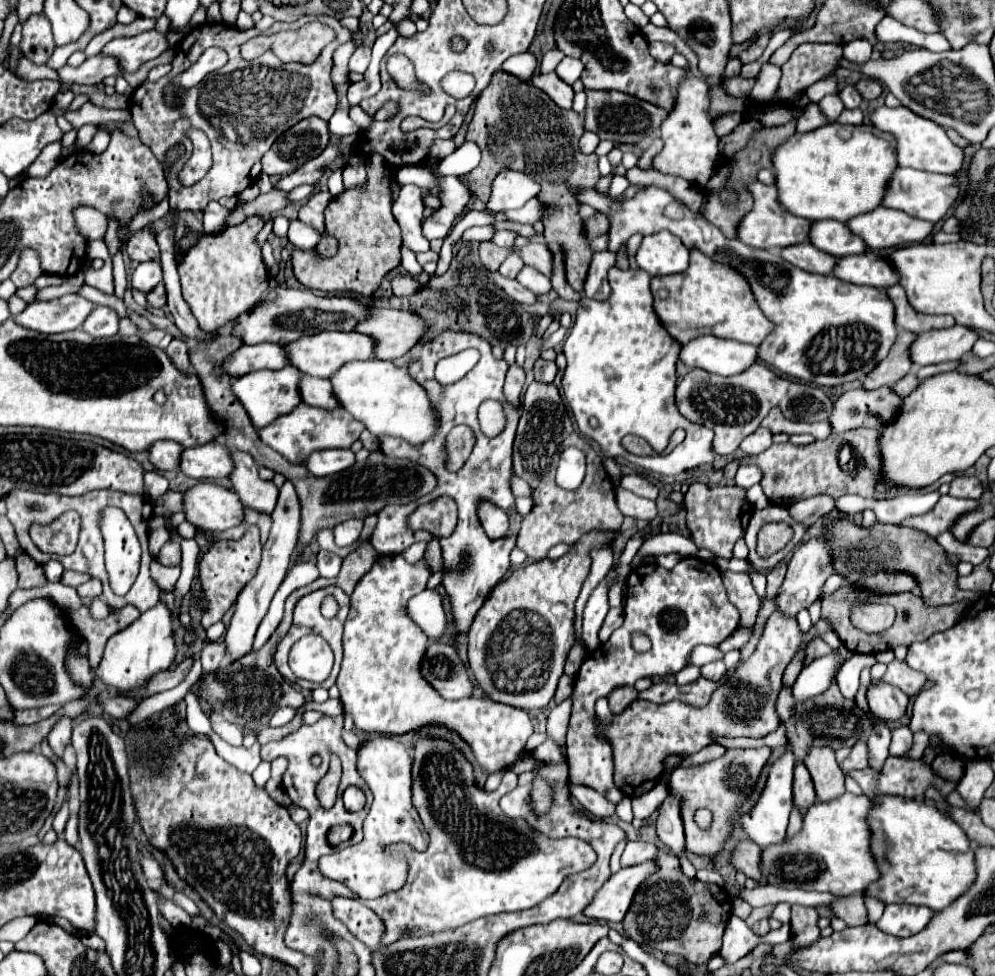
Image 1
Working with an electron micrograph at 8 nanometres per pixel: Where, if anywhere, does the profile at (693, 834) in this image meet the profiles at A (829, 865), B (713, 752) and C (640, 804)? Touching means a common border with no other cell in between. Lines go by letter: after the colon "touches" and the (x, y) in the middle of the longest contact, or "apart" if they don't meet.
A: apart
B: touches (703, 762)
C: touches (667, 787)

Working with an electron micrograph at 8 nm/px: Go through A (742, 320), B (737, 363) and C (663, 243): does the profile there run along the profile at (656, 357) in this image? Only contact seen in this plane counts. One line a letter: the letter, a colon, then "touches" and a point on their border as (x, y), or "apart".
A: touches (659, 318)
B: touches (679, 352)
C: touches (646, 271)

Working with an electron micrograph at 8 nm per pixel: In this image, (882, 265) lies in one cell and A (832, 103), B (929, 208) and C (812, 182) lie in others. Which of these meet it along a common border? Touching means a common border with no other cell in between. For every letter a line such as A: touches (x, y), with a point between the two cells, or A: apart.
A: apart
B: apart
C: apart

